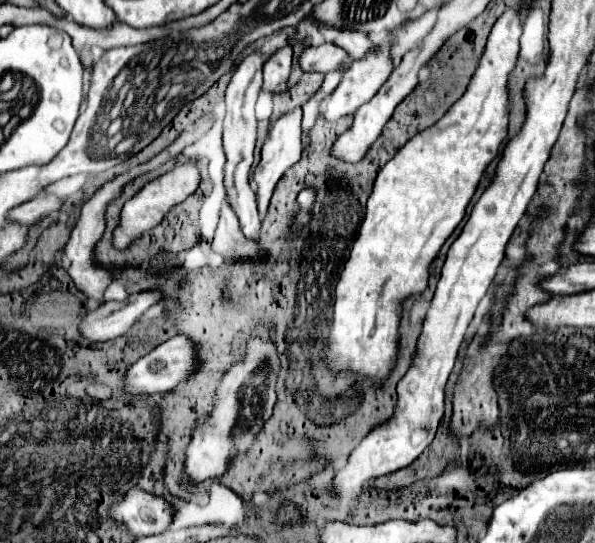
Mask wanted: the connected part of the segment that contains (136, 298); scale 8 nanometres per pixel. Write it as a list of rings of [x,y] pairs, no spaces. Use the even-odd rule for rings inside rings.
[[[147,290],[127,296],[123,302],[105,302],[87,314],[81,334],[95,342],[105,342],[125,334],[151,306],[163,302],[163,292]]]

